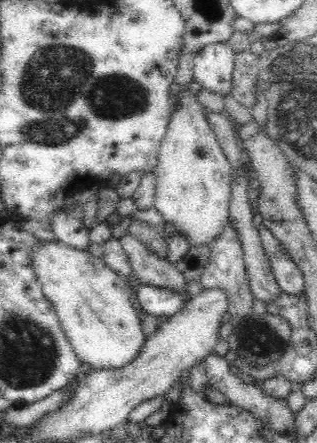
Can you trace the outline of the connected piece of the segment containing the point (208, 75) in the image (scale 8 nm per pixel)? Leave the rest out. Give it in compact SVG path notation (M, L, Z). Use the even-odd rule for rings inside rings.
M228 41L205 44L193 55L192 76L201 83L203 89L221 95L230 94L235 58L236 52Z

